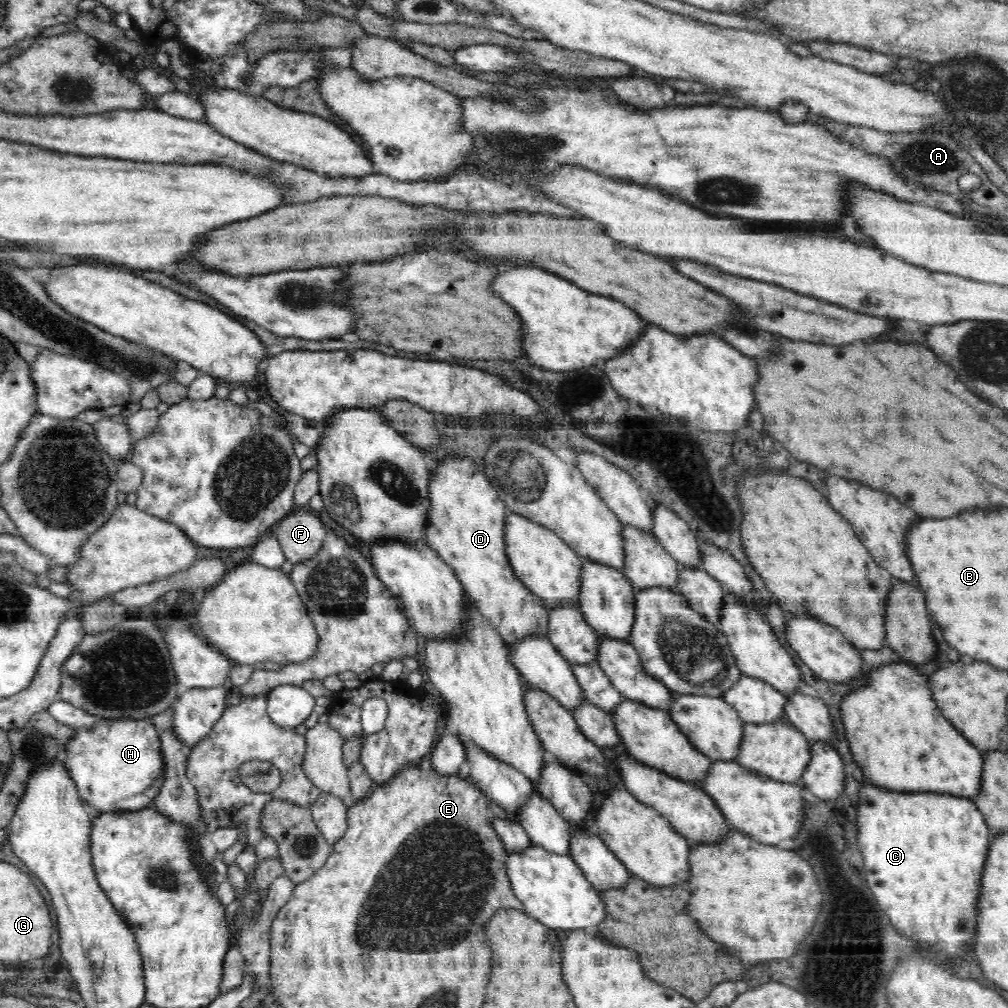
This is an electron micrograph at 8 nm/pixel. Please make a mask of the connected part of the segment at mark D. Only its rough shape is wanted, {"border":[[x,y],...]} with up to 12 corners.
{"border":[[480,466],[431,470],[426,544],[508,645],[549,610],[513,573]]}

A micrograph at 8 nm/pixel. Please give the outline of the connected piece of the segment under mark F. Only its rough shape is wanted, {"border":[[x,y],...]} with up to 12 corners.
{"border":[[295,511],[275,535],[295,565],[322,549],[327,530],[314,514]]}

